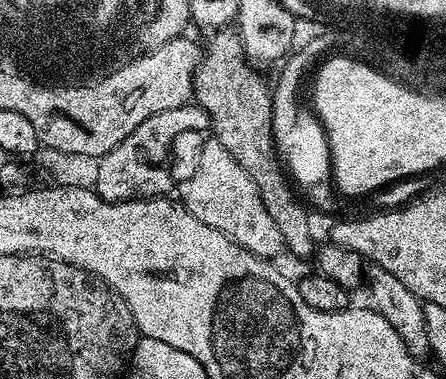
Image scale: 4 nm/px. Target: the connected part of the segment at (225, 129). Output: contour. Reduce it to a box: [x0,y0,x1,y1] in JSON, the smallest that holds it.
[193,27,315,258]

